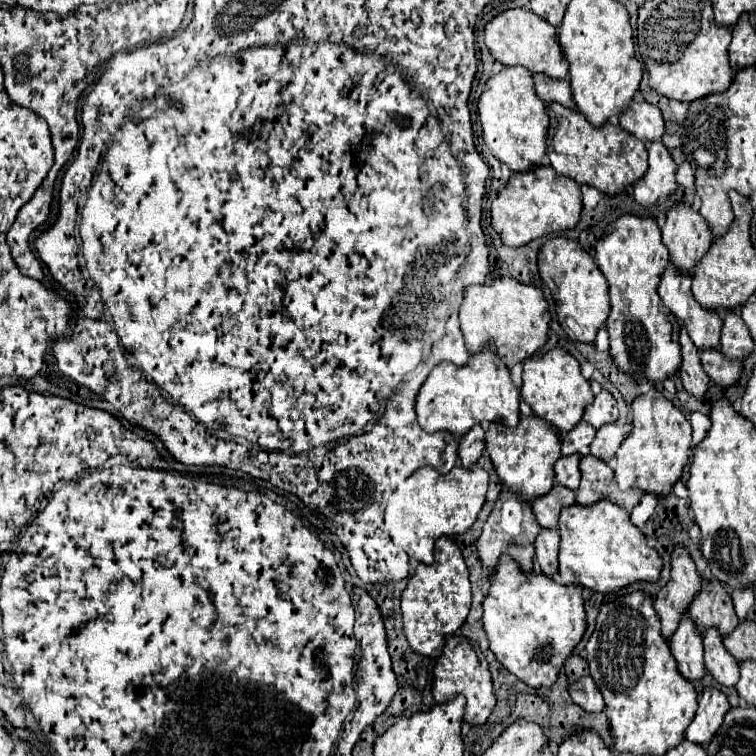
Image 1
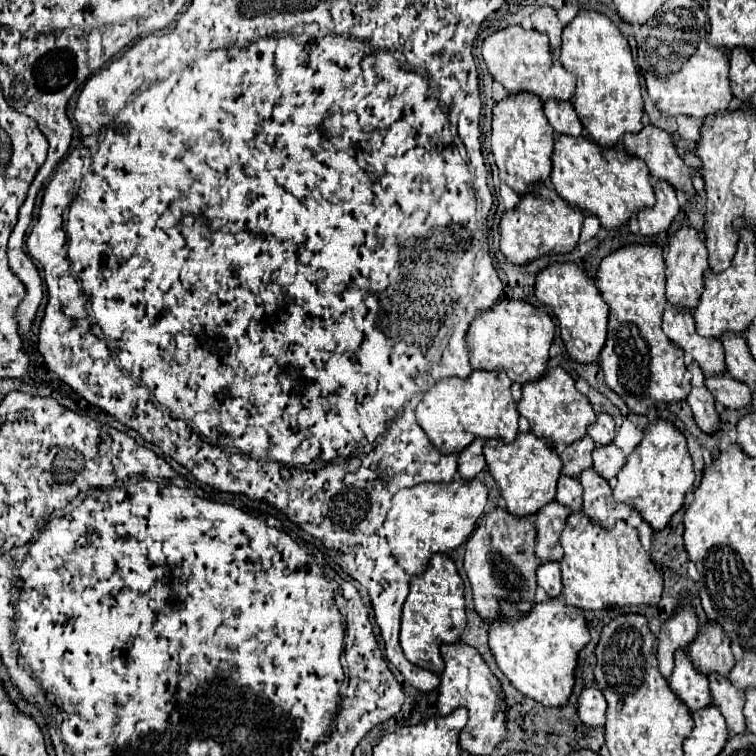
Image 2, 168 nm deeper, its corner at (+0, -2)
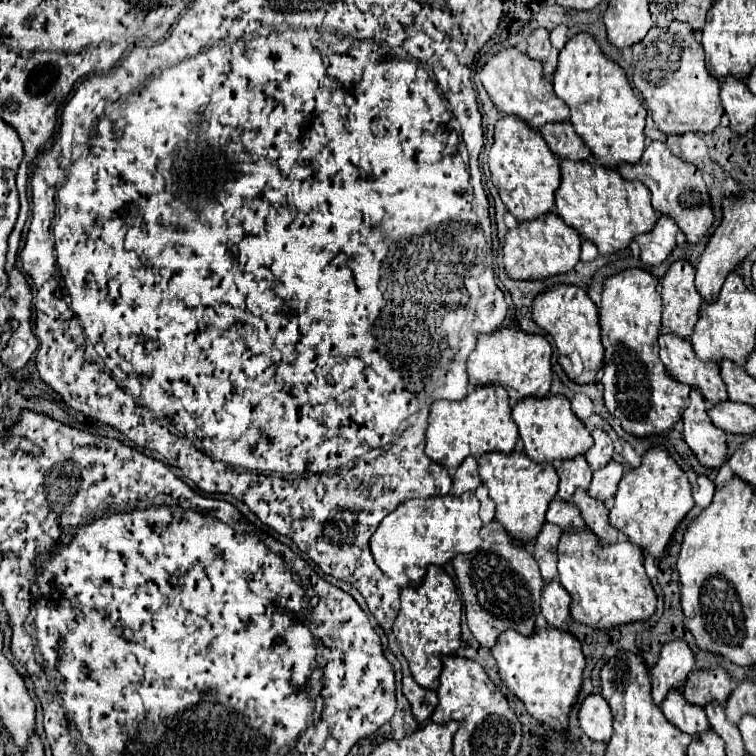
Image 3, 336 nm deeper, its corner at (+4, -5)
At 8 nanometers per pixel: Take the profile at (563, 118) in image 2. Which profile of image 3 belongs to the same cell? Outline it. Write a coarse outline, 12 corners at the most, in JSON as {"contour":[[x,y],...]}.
{"contour":[[569,122],[543,126],[541,136],[561,160],[591,154]]}

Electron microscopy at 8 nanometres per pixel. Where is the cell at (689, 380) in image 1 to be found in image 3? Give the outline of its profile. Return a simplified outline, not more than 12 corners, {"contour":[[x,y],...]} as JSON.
{"contour":[[691,390],[683,440],[707,468],[727,460],[727,436]]}

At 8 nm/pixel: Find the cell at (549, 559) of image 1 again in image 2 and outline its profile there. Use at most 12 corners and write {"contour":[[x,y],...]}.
{"contour":[[557,561],[541,563],[537,583],[549,597],[561,595],[561,567]]}

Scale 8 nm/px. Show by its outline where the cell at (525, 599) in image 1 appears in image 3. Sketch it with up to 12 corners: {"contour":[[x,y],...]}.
{"contour":[[565,630],[503,632],[499,676],[543,726],[565,732],[585,656]]}

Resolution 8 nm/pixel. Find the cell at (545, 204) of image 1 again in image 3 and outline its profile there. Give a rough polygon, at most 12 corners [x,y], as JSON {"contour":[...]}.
{"contour":[[557,214],[505,236],[513,280],[545,280],[579,262],[581,238]]}

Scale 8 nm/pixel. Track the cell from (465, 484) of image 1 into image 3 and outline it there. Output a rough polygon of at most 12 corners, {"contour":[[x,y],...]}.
{"contour":[[475,494],[405,500],[369,540],[399,588],[479,548]]}

